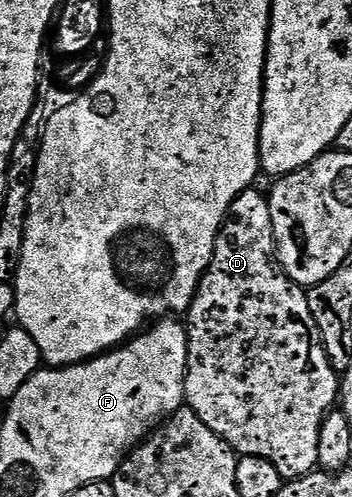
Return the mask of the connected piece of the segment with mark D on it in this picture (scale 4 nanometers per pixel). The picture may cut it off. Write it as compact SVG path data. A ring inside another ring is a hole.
M256 188L242 191L228 206L228 214L221 222L220 229L216 232L216 240L212 244L212 256L203 267L196 294L192 297L192 305L186 311L188 367L184 376L184 400L187 409L193 410L202 420L202 424L206 424L206 428L210 428L224 443L231 446L237 455L265 458L281 474L281 479L291 480L312 473L318 466L318 436L324 422L324 417L320 415L320 406L324 406L324 390L320 390L320 382L316 382L312 374L304 374L304 362L324 362L327 356L318 328L314 324L314 316L310 312L305 287L289 280L287 274L274 261L273 250L272 221L267 197L263 193L259 194Z

